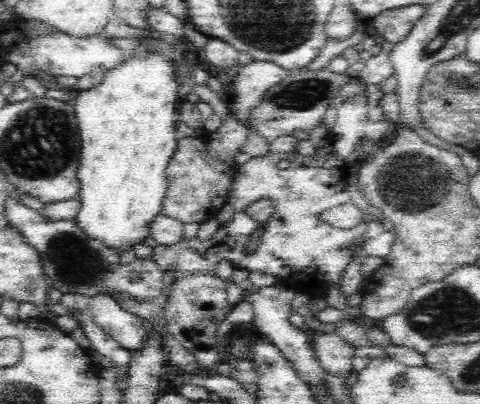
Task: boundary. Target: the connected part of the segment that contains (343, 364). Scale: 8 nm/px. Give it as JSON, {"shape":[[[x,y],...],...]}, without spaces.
{"shape":[[[312,333],[311,347],[325,372],[344,378],[352,373],[352,357],[354,357],[355,347],[339,334]]]}

